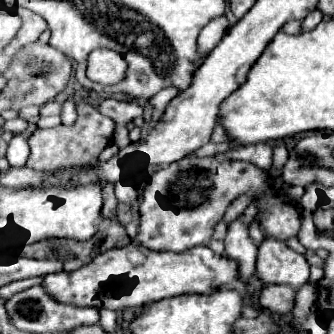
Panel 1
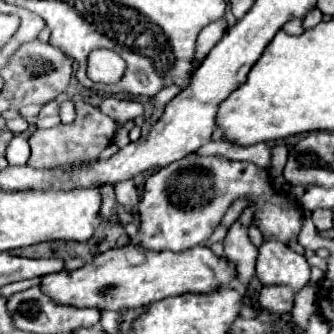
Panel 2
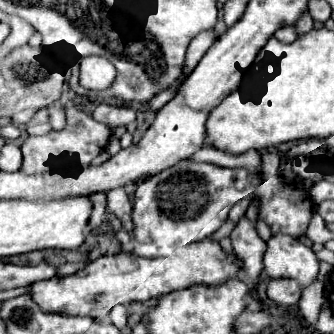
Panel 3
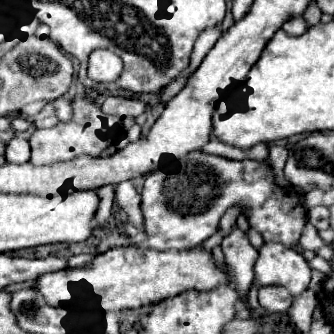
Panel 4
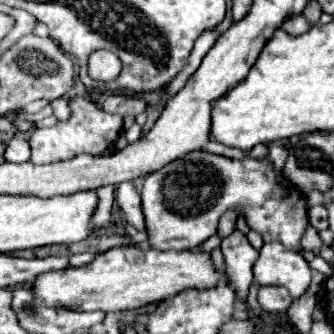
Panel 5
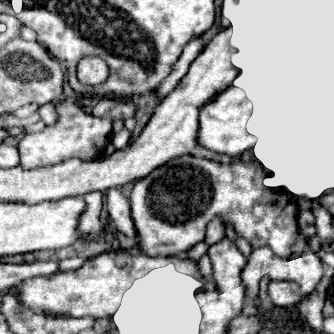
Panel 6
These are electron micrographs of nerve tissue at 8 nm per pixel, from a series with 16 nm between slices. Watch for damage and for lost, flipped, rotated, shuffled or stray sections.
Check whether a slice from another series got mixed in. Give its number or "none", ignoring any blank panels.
none

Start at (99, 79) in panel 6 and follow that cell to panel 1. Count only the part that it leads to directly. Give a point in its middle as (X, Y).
(106, 67)

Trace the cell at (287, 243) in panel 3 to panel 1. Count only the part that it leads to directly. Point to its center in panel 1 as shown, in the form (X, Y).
(277, 263)

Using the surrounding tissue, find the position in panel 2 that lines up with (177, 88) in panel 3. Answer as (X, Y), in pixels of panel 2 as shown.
(185, 81)

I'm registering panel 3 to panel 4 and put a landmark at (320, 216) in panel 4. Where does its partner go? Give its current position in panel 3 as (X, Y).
(328, 209)

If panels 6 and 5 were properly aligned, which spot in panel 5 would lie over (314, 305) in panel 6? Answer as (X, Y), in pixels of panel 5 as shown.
(303, 310)

